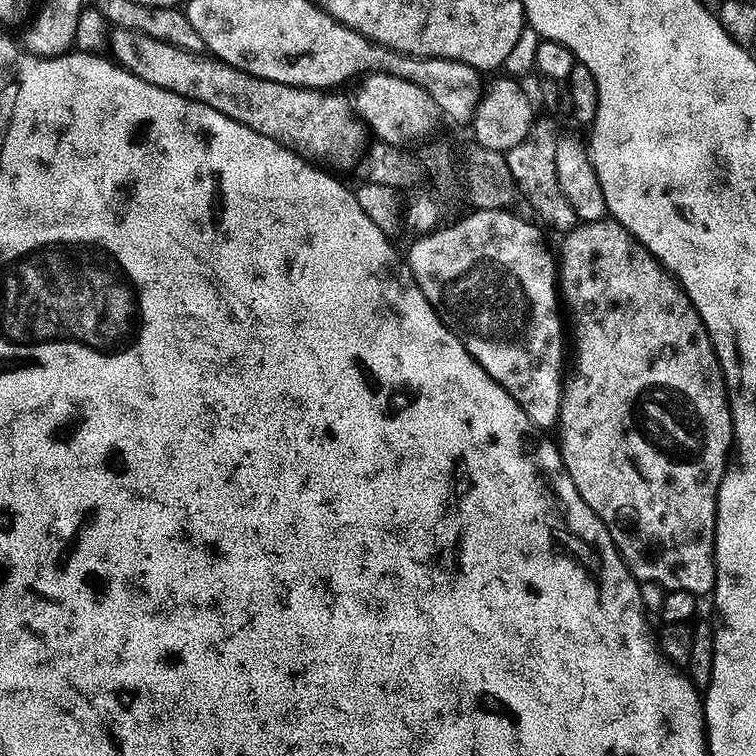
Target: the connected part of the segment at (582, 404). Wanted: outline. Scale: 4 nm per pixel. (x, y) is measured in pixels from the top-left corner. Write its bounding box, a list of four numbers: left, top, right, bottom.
[558,218,734,598]

